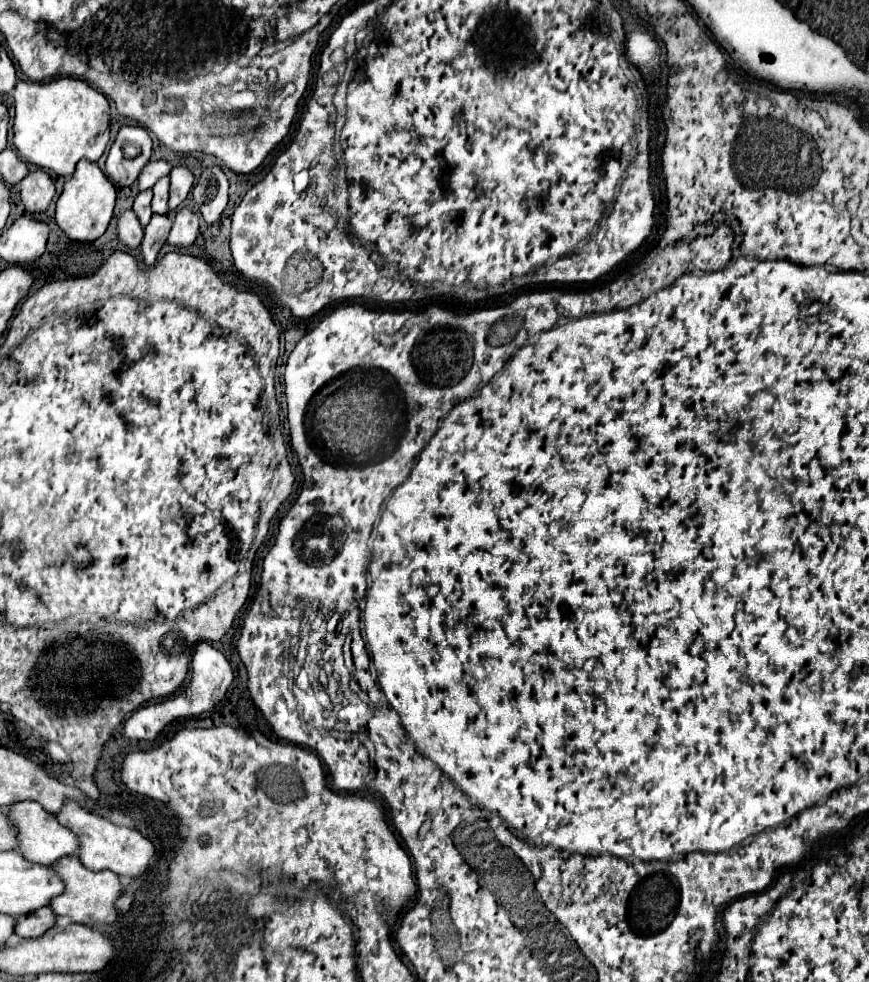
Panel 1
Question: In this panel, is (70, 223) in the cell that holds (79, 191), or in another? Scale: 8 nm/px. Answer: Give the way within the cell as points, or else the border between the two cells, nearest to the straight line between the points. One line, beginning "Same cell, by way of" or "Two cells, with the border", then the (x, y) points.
Same cell, by way of (75, 207)

